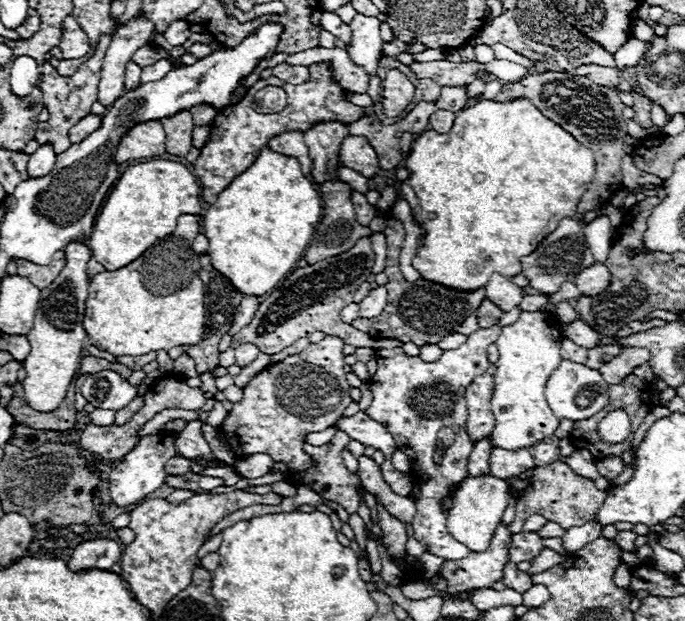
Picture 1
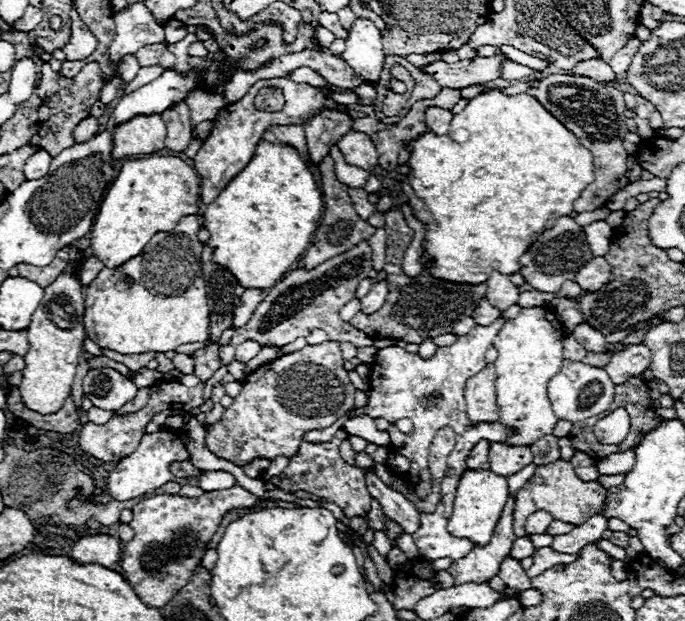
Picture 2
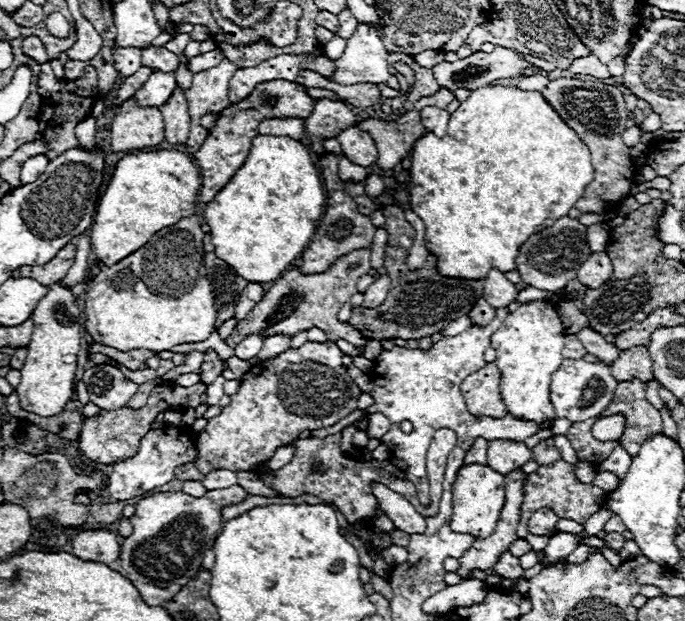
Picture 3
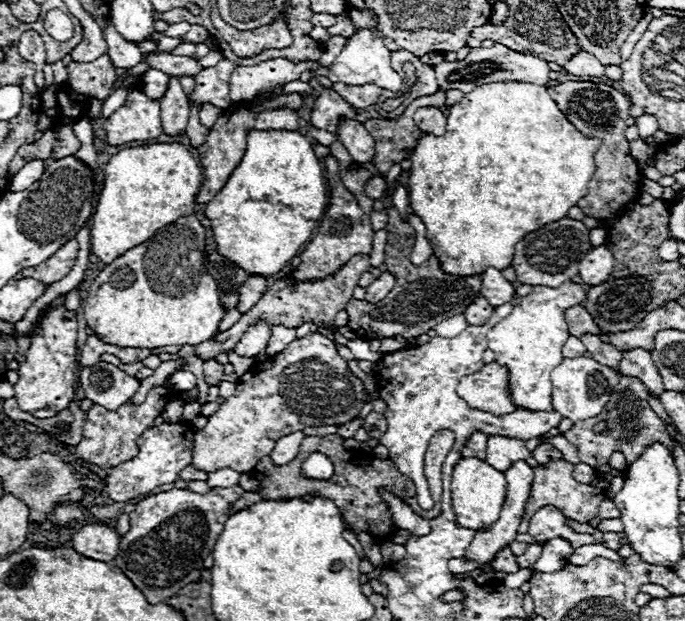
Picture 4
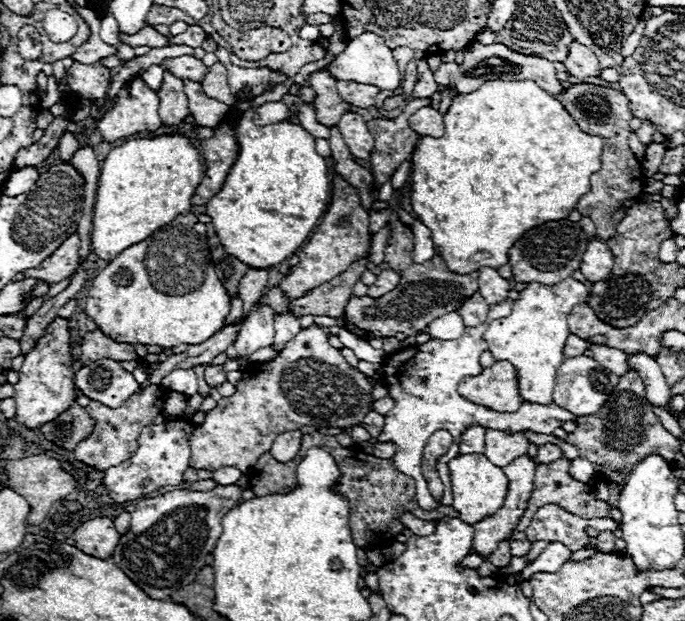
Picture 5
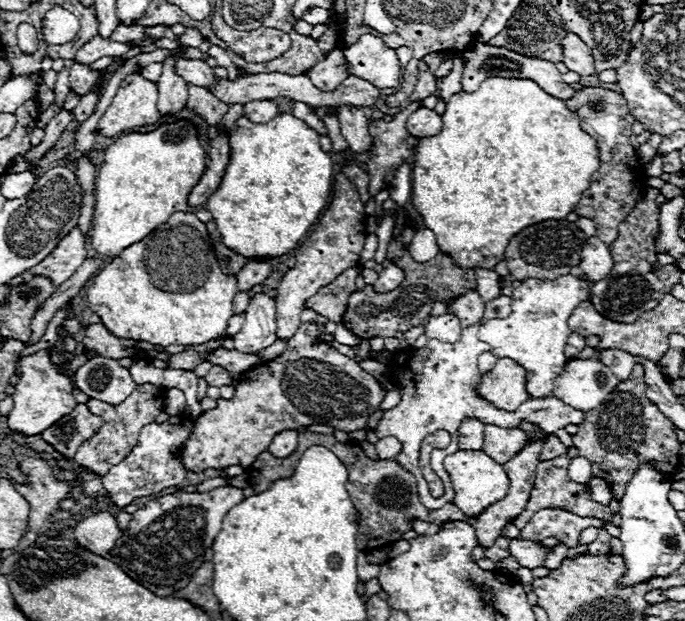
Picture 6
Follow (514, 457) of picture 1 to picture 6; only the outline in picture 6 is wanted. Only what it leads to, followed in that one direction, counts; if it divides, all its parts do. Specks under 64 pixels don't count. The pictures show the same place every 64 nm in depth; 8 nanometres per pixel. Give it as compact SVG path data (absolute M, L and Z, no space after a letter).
M492 424L484 426L484 452L498 464L506 464L516 456L528 442L528 436L520 428L498 428Z

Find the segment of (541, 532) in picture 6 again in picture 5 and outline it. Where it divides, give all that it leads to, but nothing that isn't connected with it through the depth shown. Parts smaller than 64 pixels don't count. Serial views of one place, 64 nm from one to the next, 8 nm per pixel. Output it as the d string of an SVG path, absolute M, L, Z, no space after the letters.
M548 504L548 506L542 506L534 514L530 526L524 532L526 532L526 538L530 542L538 542L538 540L554 542L554 540L558 540L564 546L568 546L572 552L575 552L590 542L590 537L586 534L584 526L591 526L598 531L619 529L619 524L612 518L580 520L578 516L564 512L556 504Z

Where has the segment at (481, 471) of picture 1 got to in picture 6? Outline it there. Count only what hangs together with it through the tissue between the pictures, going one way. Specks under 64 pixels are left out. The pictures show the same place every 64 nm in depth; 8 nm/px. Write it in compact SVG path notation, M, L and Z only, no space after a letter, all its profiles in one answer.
M464 420L458 438L460 438L460 450L482 450L484 424L480 424L478 420Z

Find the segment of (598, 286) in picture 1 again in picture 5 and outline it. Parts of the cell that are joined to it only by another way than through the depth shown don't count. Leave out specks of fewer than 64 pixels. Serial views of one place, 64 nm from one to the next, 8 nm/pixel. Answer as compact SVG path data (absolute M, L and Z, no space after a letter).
M590 240L584 260L580 262L580 272L586 276L588 282L600 282L606 280L612 274L614 266L614 256L608 250L606 242L602 240Z

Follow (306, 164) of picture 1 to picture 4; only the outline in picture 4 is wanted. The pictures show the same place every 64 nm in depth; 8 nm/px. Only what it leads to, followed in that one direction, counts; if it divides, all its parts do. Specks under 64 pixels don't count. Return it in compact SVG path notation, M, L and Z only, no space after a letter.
M280 108L274 112L262 112L256 120L260 130L300 130L300 116L292 110Z

